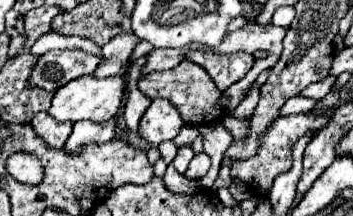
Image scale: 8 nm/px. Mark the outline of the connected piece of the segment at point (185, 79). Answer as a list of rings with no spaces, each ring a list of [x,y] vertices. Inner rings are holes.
[[[182,61],[178,67],[174,69],[168,69],[168,71],[158,71],[158,73],[146,73],[140,77],[138,81],[140,85],[140,91],[150,97],[150,99],[158,99],[158,97],[164,97],[168,99],[182,115],[182,119],[188,123],[188,125],[206,125],[206,123],[214,123],[218,121],[224,111],[222,107],[218,105],[218,99],[222,95],[222,91],[214,85],[212,77],[206,73],[204,67],[192,63],[192,61]]]

